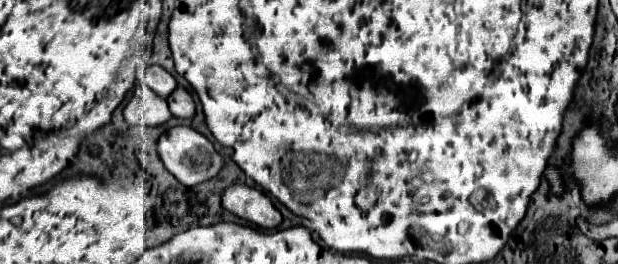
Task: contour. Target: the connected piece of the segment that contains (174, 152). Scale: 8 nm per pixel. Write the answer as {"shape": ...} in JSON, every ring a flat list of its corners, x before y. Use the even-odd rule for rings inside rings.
{"shape":[[185,126,169,128,169,130,159,138,157,150,159,150,159,156,161,156,163,164,165,164,165,168,167,168,183,186,187,186,187,188,215,178,215,176,225,168,223,156,215,150,215,146,213,146,203,134,195,132,193,128,185,128]]}

